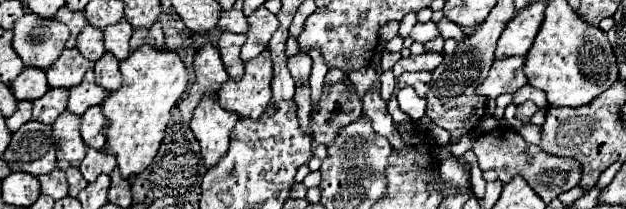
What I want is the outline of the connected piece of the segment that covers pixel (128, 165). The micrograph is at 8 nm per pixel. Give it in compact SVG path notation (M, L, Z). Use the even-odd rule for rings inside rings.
M150 45L130 53L130 57L120 63L120 71L122 87L110 93L102 105L102 113L108 121L104 151L116 157L120 175L130 179L152 165L170 121L170 109L188 85L188 71L178 53L156 51Z

